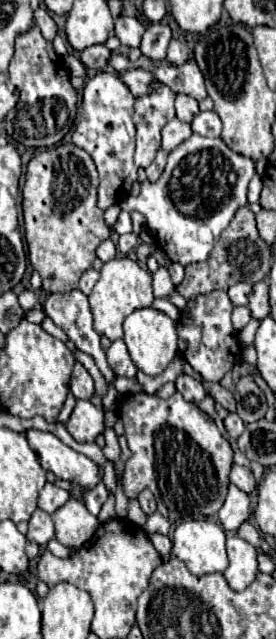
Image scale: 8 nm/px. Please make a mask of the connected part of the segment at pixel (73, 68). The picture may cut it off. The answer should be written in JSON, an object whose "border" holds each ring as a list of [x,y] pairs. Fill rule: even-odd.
{"border":[[[68,54],[63,58],[64,64],[68,68],[69,75],[71,77],[85,77],[86,75],[86,67],[79,58],[75,57],[72,54]]]}

